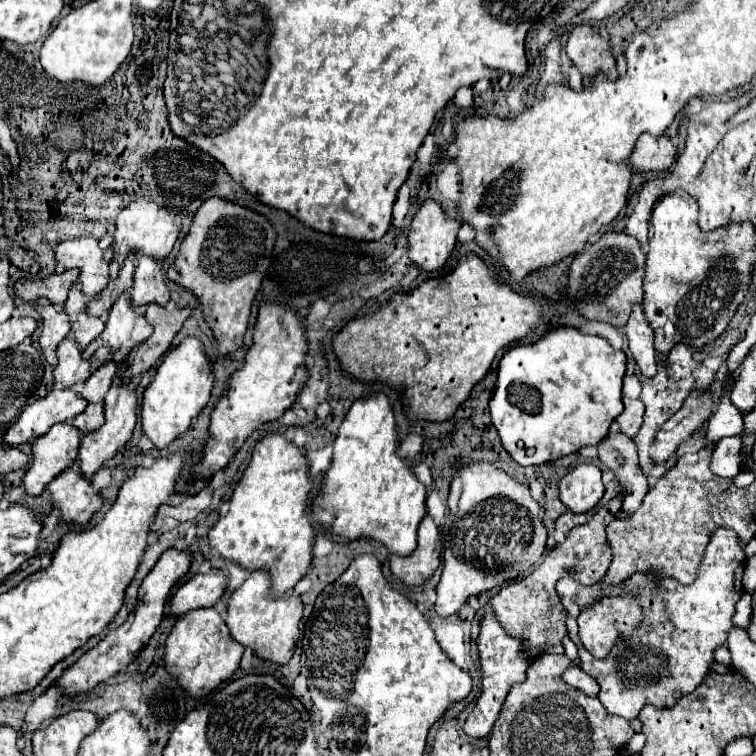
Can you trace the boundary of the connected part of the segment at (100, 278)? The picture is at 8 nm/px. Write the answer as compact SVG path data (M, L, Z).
M93 237L59 243L55 247L55 259L61 269L79 269L81 291L87 297L95 297L109 283L109 263Z

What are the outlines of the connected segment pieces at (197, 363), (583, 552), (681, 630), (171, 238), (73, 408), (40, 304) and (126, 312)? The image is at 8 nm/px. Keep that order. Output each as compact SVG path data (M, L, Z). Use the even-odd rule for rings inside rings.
M191 335L183 339L175 351L169 351L165 355L163 363L157 367L155 379L143 393L141 427L157 449L167 447L173 439L177 439L189 429L191 419L197 417L201 409L207 405L211 387L213 387L211 363L205 355L203 343Z
M623 497L611 499L607 505L595 511L595 515L589 519L589 523L575 527L563 545L553 547L545 561L523 581L511 583L503 589L499 589L491 597L491 609L505 629L507 635L523 641L523 649L529 653L529 661L535 661L543 653L563 653L561 639L567 635L565 627L565 609L561 605L561 599L555 591L555 583L567 572L576 571L583 586L589 586L600 581L606 574L611 563L612 555L605 537L605 527L609 521L615 519L615 513L621 509Z
M717 529L699 563L695 583L681 585L673 581L671 585L669 579L663 583L653 583L649 581L647 573L643 573L633 575L621 587L617 585L619 593L637 585L643 587L643 621L635 629L631 641L619 649L611 649L605 659L595 659L583 645L577 645L581 667L595 677L603 675L603 667L599 667L603 661L615 661L615 673L619 673L619 681L615 681L615 685L611 685L611 681L599 681L601 691L597 697L607 713L635 719L645 705L659 709L673 707L681 695L691 693L703 681L703 677L709 673L709 665L713 663L713 651L727 641L727 633L733 627L731 617L735 613L735 603L743 595L743 563L743 547L739 545L735 533L729 529ZM625 689L631 689L631 697L625 697Z
M147 197L135 199L129 207L125 207L117 215L117 221L115 221L117 229L115 229L115 239L111 245L113 247L113 259L119 265L123 265L123 261L129 253L143 253L147 257L153 257L155 261L163 261L171 253L171 249L177 241L177 235L179 235L173 219L175 219L173 213L161 209L151 199L147 199Z
M53 389L45 399L25 407L19 419L3 435L3 445L31 443L35 437L45 435L57 423L69 423L75 415L83 413L85 401L71 389Z
M37 299L33 303L33 307L37 309L39 317L41 317L41 335L39 335L39 345L41 351L47 359L49 365L57 365L57 357L55 357L55 349L57 345L67 337L69 333L69 325L67 325L67 315L63 315L61 309L57 309L55 305L51 305L47 299Z
M123 293L109 311L109 317L105 321L105 331L99 335L99 341L89 345L83 351L83 357L91 357L93 349L97 347L109 347L111 353L105 361L121 365L137 345L147 341L149 335L151 335L151 325L147 325L145 315L135 313L135 309L131 309L129 297Z

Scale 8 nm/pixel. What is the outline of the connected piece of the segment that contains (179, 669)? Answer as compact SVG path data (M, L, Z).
M213 607L195 609L177 619L177 623L165 643L163 665L165 665L167 673L177 679L179 687L187 691L187 695L205 697L213 689L217 689L219 683L227 681L239 669L243 651L245 651L245 647L239 645L237 641L233 641L225 621Z

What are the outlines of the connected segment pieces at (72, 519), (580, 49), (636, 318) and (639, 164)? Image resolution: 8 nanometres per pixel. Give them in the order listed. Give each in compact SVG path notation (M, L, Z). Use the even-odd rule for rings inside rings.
M69 467L59 475L55 481L47 485L47 491L51 493L51 503L61 511L63 523L77 523L87 525L103 505L101 495L97 495L89 481L83 481L79 477L79 471L75 467Z
M591 25L573 27L567 41L567 55L585 81L593 79L597 73L607 75L611 81L617 79L617 67L611 47Z
M635 305L629 317L629 323L625 327L627 339L629 339L629 349L635 357L635 363L639 371L645 377L653 377L657 373L657 361L655 361L655 347L653 347L653 337L651 337L651 327L647 325L643 317L643 307Z
M643 135L637 141L629 163L633 173L665 173L671 167L675 153L677 147L667 137Z

